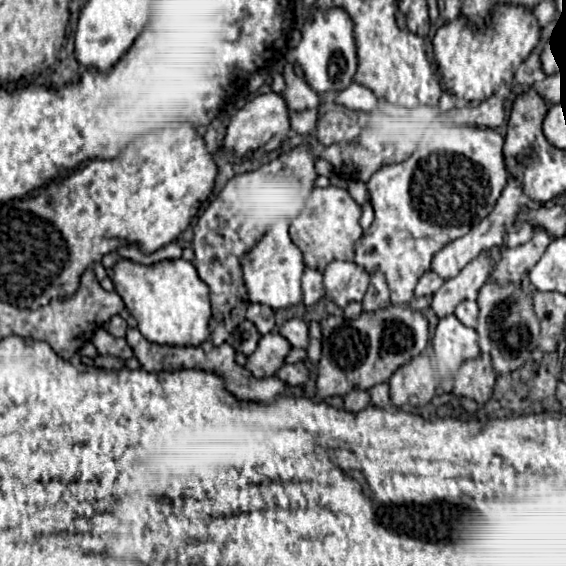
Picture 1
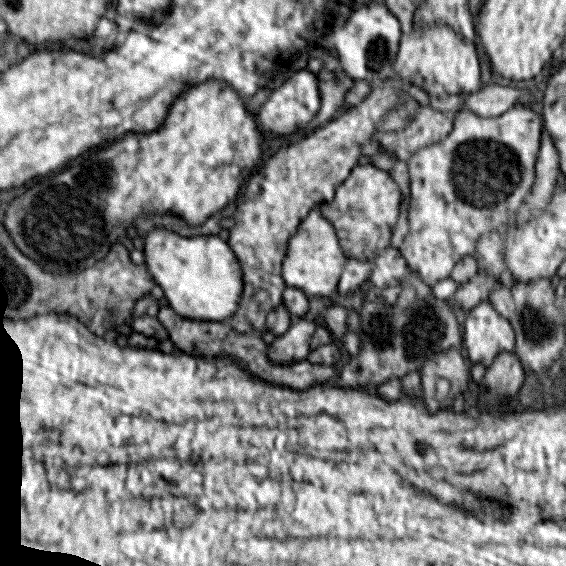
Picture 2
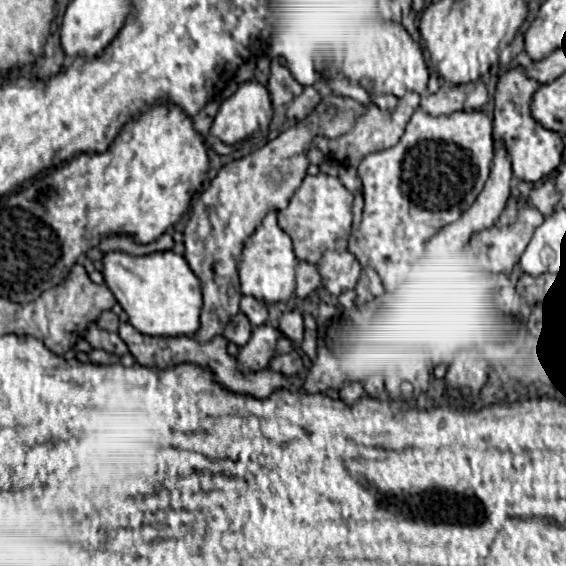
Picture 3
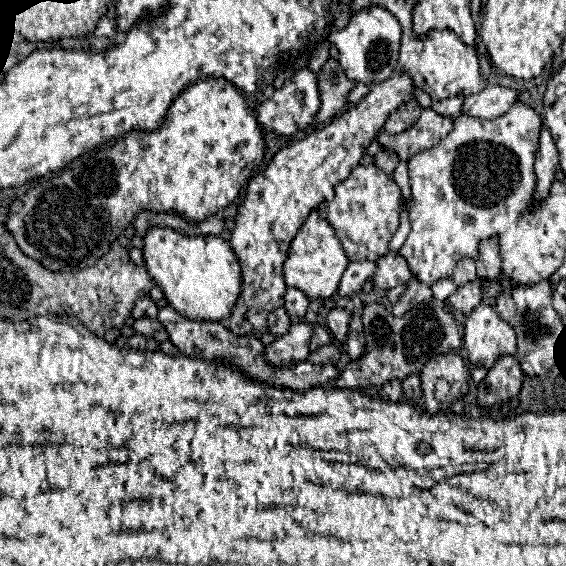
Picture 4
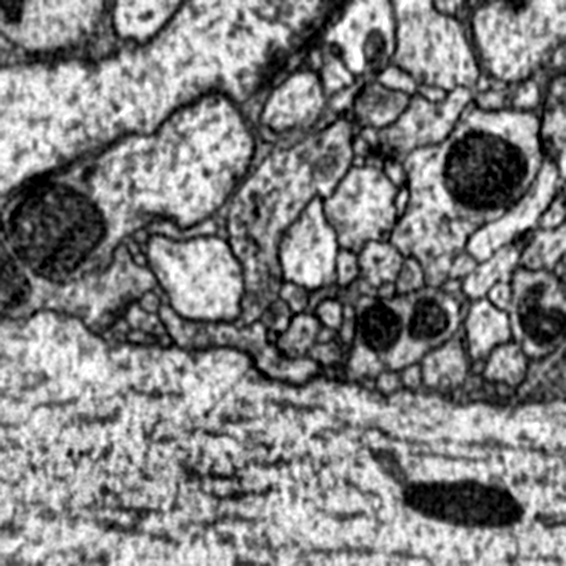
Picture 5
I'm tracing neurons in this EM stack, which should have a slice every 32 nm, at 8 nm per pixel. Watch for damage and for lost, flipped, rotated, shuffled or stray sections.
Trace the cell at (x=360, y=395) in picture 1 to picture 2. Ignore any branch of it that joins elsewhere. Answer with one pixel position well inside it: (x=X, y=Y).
(x=391, y=390)

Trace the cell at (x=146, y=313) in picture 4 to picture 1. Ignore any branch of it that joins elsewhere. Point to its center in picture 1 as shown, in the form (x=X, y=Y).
(x=117, y=326)

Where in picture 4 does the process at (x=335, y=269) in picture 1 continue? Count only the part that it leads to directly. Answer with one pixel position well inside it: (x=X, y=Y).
(x=386, y=278)

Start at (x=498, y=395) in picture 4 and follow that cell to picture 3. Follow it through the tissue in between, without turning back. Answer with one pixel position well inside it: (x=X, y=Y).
(x=469, y=372)

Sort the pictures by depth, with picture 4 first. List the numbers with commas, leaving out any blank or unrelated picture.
4, 2, 3, 5, 1

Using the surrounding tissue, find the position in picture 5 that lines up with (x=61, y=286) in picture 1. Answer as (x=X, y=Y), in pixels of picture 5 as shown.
(x=94, y=261)

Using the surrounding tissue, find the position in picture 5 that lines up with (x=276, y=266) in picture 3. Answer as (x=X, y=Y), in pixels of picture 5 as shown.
(x=319, y=256)

